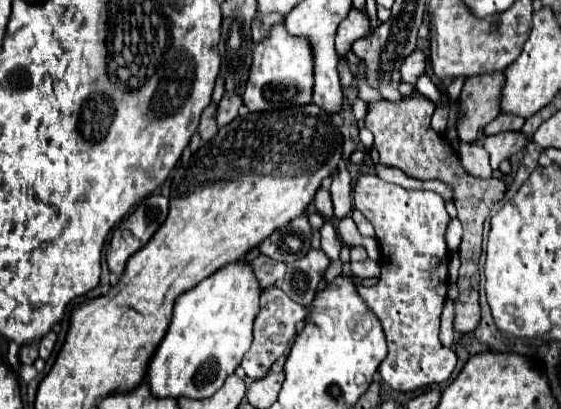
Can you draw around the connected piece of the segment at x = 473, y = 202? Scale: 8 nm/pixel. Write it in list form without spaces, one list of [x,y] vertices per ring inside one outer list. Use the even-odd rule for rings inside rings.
[[[419,92],[413,96],[405,96],[403,102],[373,102],[369,104],[369,112],[365,118],[365,128],[373,132],[375,148],[379,152],[379,162],[385,166],[393,166],[403,170],[407,176],[419,178],[419,180],[441,180],[447,186],[453,188],[453,202],[457,206],[457,218],[463,224],[463,240],[459,246],[459,298],[455,300],[455,330],[459,334],[473,332],[479,324],[479,256],[481,256],[481,234],[483,234],[483,222],[491,212],[491,206],[495,206],[505,196],[505,182],[495,178],[473,178],[463,164],[459,162],[457,152],[447,142],[445,136],[437,134],[431,128],[431,116],[433,116],[435,104],[421,96]]]

